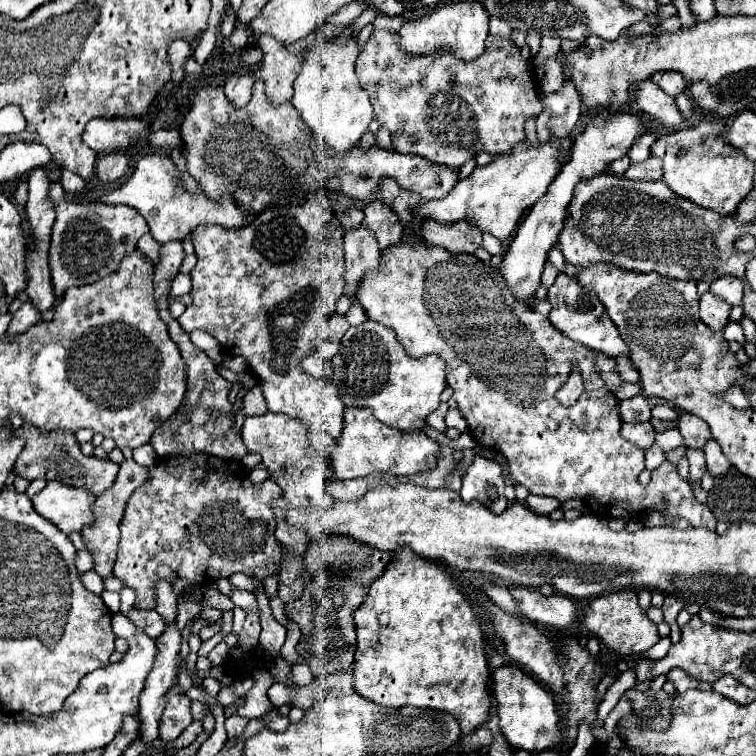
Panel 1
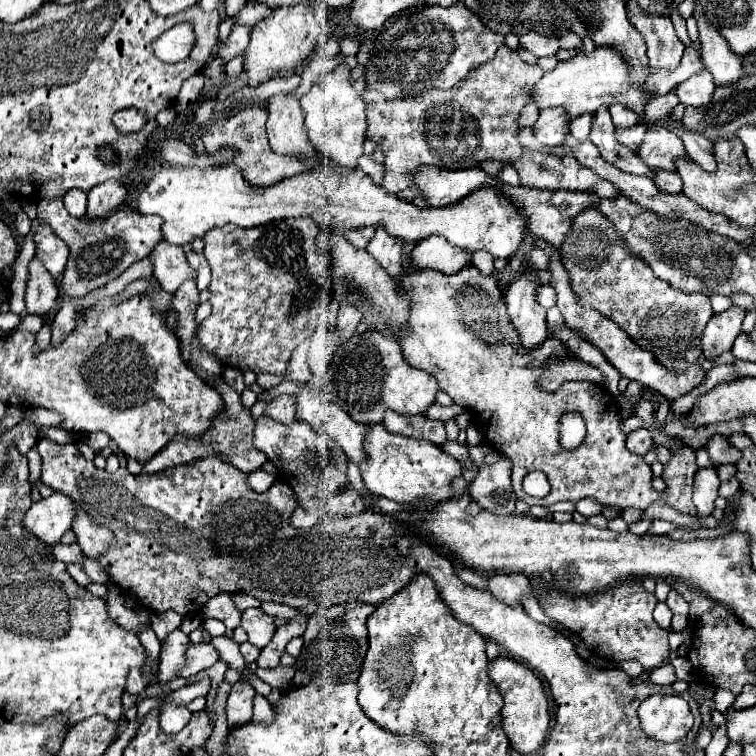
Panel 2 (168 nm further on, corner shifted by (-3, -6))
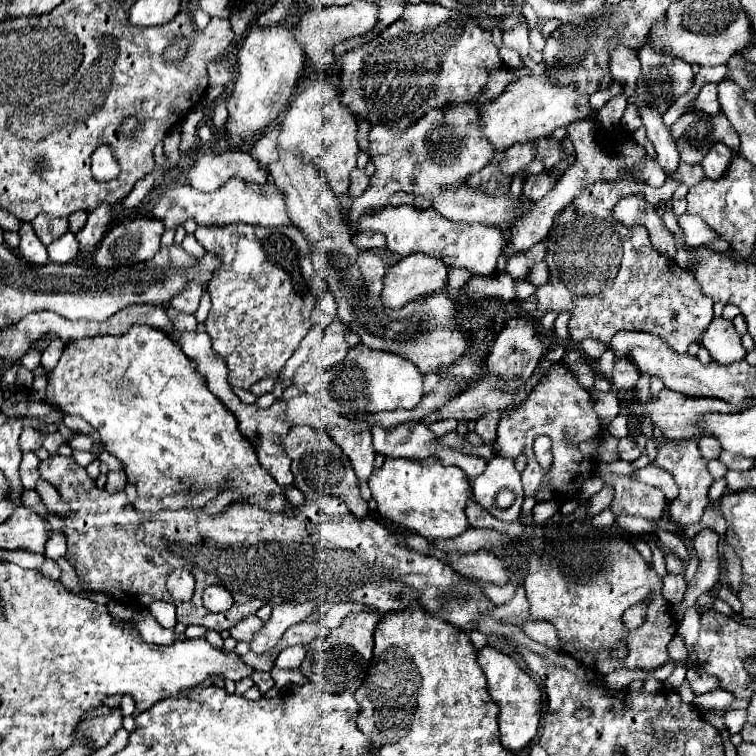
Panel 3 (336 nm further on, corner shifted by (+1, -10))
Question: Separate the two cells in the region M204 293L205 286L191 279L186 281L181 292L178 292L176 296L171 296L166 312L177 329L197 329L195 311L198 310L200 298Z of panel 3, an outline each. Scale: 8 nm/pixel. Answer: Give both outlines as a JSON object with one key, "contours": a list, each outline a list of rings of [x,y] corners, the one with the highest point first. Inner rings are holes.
{"contours":[[[[192,279],[187,280],[182,291],[178,292],[176,296],[171,296],[168,305],[180,312],[195,313],[204,293],[205,286],[196,283]]],[[[167,305],[167,315],[169,316],[174,326],[179,330],[196,330],[197,319],[195,313],[185,313],[177,311],[174,307]]]]}

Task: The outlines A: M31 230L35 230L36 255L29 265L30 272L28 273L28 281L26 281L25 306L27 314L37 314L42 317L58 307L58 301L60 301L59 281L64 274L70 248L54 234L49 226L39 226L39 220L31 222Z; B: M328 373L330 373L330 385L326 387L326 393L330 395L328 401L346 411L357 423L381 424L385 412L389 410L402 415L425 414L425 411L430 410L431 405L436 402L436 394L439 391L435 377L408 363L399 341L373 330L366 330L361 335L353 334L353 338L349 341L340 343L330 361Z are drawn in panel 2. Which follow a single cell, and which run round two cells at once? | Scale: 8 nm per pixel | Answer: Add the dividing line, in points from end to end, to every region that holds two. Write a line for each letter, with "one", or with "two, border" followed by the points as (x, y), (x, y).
A: two, border (37, 255), (46, 270), (58, 281)
B: one

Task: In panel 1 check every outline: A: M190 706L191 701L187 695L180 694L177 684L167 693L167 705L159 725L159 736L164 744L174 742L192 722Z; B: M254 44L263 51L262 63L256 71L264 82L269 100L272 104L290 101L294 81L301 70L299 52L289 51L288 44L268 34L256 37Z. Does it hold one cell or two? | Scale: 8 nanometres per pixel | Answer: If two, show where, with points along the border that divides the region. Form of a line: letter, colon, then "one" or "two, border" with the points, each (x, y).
A: one
B: one

